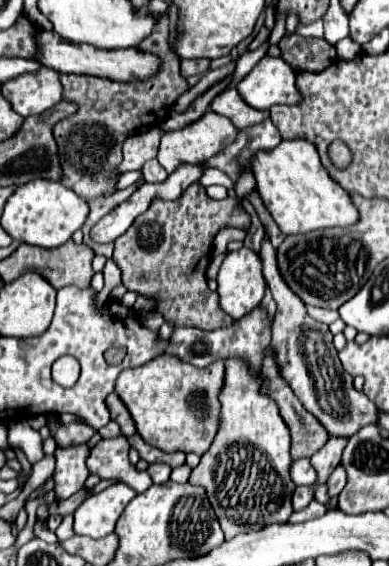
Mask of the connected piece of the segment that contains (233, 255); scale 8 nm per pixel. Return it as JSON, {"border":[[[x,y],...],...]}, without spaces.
{"border":[[[252,250],[230,252],[218,272],[220,308],[234,320],[252,312],[264,298],[266,282],[262,276],[262,260]]]}

